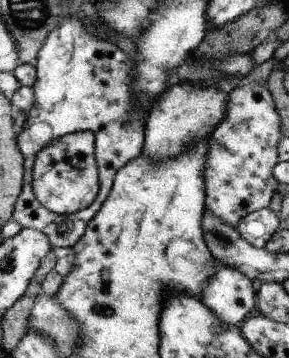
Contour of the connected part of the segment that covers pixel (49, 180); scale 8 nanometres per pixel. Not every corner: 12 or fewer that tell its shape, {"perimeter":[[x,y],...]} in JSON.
{"perimeter":[[92,131],[49,143],[33,192],[51,212],[90,207],[99,190]]}

